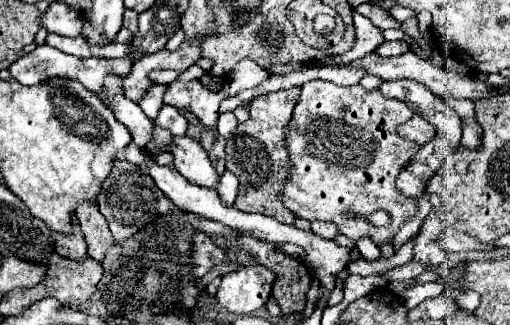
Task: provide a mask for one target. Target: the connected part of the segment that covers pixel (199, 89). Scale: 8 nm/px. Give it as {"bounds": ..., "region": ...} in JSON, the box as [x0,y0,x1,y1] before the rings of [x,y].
{"bounds":[163,80,219,128],"region":[[[199,80],[169,82],[167,92],[163,96],[163,102],[169,106],[175,106],[179,110],[193,112],[209,128],[217,126],[219,96],[217,96],[217,92],[203,88]]]}

